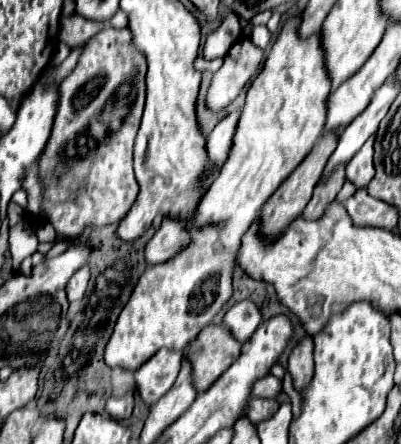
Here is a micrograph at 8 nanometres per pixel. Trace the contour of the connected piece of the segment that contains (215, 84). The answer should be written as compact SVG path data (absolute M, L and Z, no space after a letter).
M250 37L238 39L228 51L224 65L214 73L206 103L210 111L222 111L228 107L242 87L256 75L260 63L264 59L262 49L258 49Z

